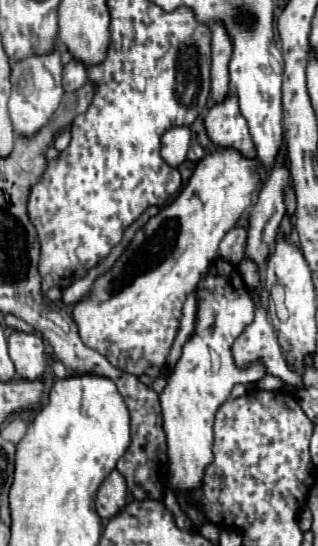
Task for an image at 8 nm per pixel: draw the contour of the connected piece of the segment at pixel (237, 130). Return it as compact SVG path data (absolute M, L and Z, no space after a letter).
M229 93L223 103L209 109L205 117L209 139L221 149L235 149L247 159L255 159L255 145L247 127L245 117L239 111L237 97Z

